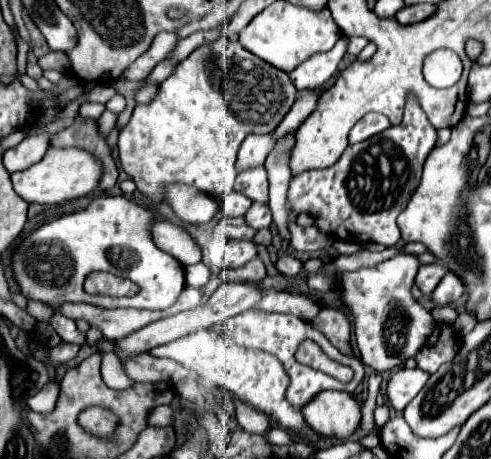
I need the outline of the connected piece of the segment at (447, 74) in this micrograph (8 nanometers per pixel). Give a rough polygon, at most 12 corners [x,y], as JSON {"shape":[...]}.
{"shape":[[451,50],[431,54],[423,76],[433,86],[453,86],[457,56]]}

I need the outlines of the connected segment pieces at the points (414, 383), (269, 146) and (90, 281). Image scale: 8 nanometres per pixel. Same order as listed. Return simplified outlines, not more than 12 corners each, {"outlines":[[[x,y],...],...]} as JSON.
{"outlines":[[[421,368],[391,376],[388,402],[403,411],[429,380]],[[249,134],[237,170],[261,166],[275,146],[275,134]],[[95,272],[85,292],[117,298],[135,296],[139,286],[127,278]]]}

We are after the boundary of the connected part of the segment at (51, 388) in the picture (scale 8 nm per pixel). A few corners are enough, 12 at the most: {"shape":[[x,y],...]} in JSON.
{"shape":[[51,380],[27,406],[37,412],[51,412],[59,396],[59,384]]}

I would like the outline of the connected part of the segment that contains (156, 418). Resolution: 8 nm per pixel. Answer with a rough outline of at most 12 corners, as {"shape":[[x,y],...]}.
{"shape":[[159,406],[149,416],[149,424],[173,426],[173,408]]}

